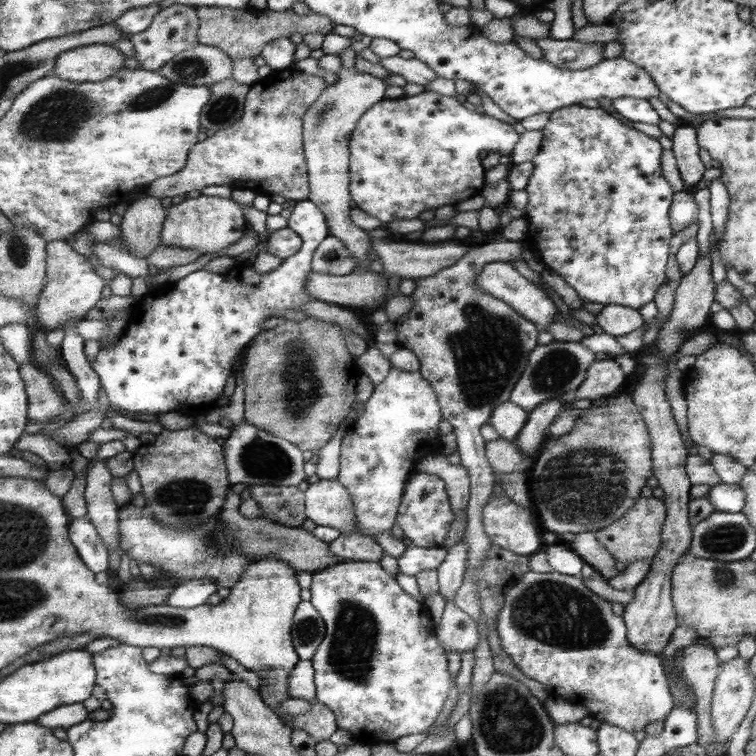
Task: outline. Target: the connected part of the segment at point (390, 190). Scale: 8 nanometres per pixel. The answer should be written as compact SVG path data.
M424 91L416 96L403 96L378 102L366 112L353 132L350 145L350 190L358 209L367 212L386 226L398 218L418 218L424 210L456 206L458 200L476 196L484 186L482 154L499 152L510 156L520 134L504 121L464 108L455 97Z

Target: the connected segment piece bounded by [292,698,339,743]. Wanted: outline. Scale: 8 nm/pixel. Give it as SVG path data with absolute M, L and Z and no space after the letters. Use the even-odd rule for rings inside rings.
M316 698L308 701L312 703L310 714L295 716L292 729L308 732L317 743L328 740L339 728L334 712L325 703L318 702Z

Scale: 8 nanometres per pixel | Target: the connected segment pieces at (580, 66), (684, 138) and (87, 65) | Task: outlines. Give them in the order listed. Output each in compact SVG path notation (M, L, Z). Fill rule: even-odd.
M536 39L538 48L543 50L544 59L564 70L584 70L594 66L604 57L602 47L606 43L582 43L572 40Z
M690 125L676 127L672 151L687 191L693 191L707 169L699 155L697 130Z
M111 45L82 46L60 56L54 75L76 82L102 82L126 68L124 58L124 53Z

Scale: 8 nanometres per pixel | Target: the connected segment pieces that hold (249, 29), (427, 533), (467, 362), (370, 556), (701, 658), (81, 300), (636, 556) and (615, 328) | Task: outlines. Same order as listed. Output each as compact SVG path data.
M198 7L197 13L199 18L198 43L217 46L220 50L225 51L233 59L232 79L245 85L254 85L260 80L256 74L253 58L261 56L266 44L276 42L281 38L290 38L294 33L299 33L302 36L311 33L326 36L333 32L335 26L332 19L312 11L305 16L299 16L292 10L286 12L268 9L258 11L246 7L236 11L225 7Z
M419 473L409 479L401 501L400 512L397 514L397 522L404 531L405 537L411 540L414 546L422 548L444 547L444 540L448 536L446 528L450 528L448 524L452 524L452 518L455 518L455 515L450 510L444 482L438 476Z
M500 240L500 242L484 242L482 245L474 245L469 248L462 258L452 266L443 268L436 274L417 280L417 288L411 294L414 300L412 311L396 320L395 326L398 332L397 347L411 350L420 361L419 373L423 375L437 391L440 399L441 410L444 412L443 419L453 426L454 434L458 443L458 454L460 454L461 465L468 471L470 476L470 501L467 507L468 525L465 527L461 540L467 544L466 570L463 577L463 584L454 597L455 605L461 608L472 620L480 621L483 618L482 600L478 593L478 574L476 571L485 563L485 556L488 549L493 545L489 534L486 534L485 523L482 522L482 512L486 504L492 498L495 485L493 468L490 467L488 456L486 456L487 443L481 434L482 425L489 422L493 410L503 402L509 400L510 393L513 392L514 385L525 372L526 365L529 364L530 353L537 348L540 336L540 328L530 319L524 318L518 311L515 311L509 303L502 302L502 299L494 298L489 291L482 290L478 286L477 278L480 277L481 270L485 264L491 262L515 262L522 259L522 242L510 242Z
M354 533L340 535L335 541L327 543L333 554L348 561L380 562L384 547L380 546L372 536Z
M697 643L686 646L683 651L685 652L682 661L684 679L694 689L697 696L695 704L695 712L698 716L696 743L706 750L715 742L711 700L715 685L714 679L718 674L720 661L716 656L716 650Z
M66 240L49 244L49 283L45 286L39 300L39 315L48 330L66 326L70 321L86 320L88 313L101 299L106 280L96 274L95 266L84 255L71 249Z
M643 498L637 500L637 504L624 514L622 518L613 525L605 526L604 529L595 531L598 542L615 558L615 562L630 564L643 560L651 562L658 554L662 544L662 529L665 526L665 519L668 517L668 510L662 499Z
M606 305L595 315L595 322L604 333L614 337L621 337L640 329L646 320L639 309L620 305Z

